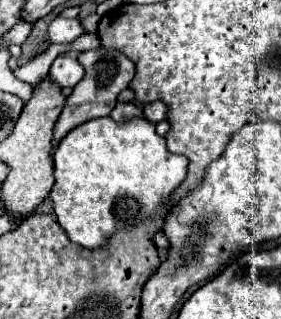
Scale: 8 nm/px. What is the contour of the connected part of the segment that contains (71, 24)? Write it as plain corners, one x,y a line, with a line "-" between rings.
55,18
53,22
49,22
47,32
49,32
49,42
67,44
67,42
73,42
77,36
81,36
83,28
79,26
79,20

